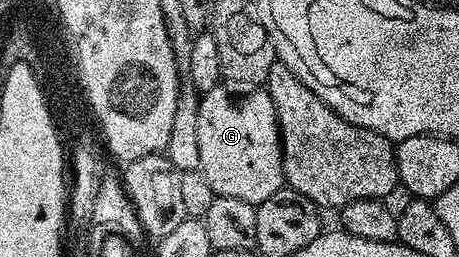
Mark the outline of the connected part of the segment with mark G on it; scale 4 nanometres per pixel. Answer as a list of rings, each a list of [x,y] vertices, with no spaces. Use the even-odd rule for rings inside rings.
[[[219,86],[201,93],[198,102],[200,122],[196,126],[196,134],[200,134],[200,171],[208,186],[212,186],[215,196],[238,198],[240,202],[257,206],[284,187],[282,139],[278,133],[276,110],[272,98],[264,90],[247,91],[250,93],[239,100],[233,100],[229,90],[229,87]]]

